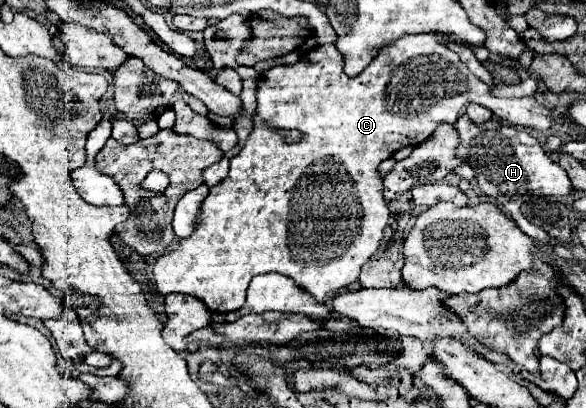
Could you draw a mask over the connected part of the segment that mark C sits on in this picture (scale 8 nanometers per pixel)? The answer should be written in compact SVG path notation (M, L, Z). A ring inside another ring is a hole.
M408 35L396 41L396 45L380 49L376 61L354 79L344 73L344 59L336 45L314 47L310 53L304 53L296 65L272 67L262 73L256 101L254 129L242 151L230 159L230 175L214 185L202 201L192 235L180 239L176 249L160 255L154 263L154 283L162 295L192 295L212 313L240 309L246 301L248 283L258 273L282 273L294 279L320 303L326 299L328 291L354 283L362 265L378 249L390 217L382 197L380 163L392 157L400 147L422 143L438 125L454 123L464 105L478 103L510 125L538 131L548 131L554 119L566 121L538 105L534 97L494 97L490 87L476 79L460 57L434 35ZM280 129L298 129L302 139L286 143Z

